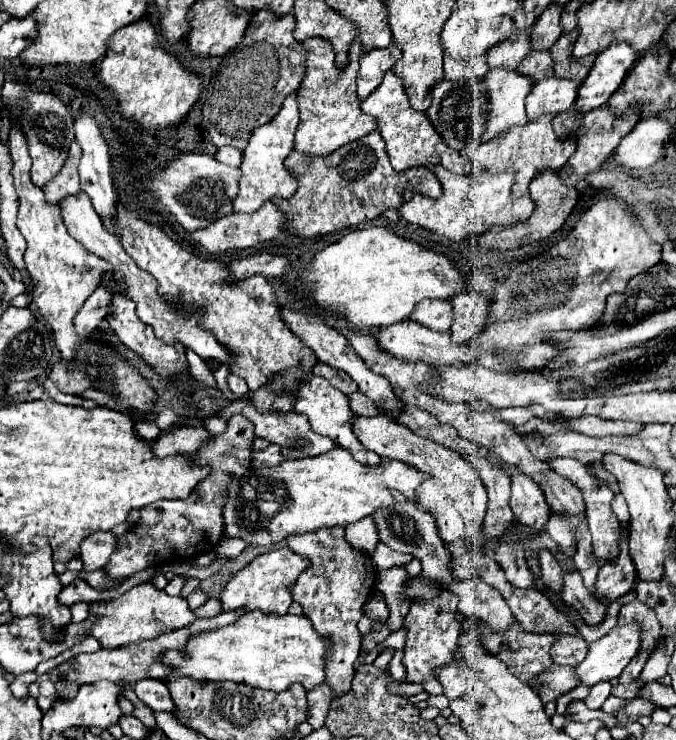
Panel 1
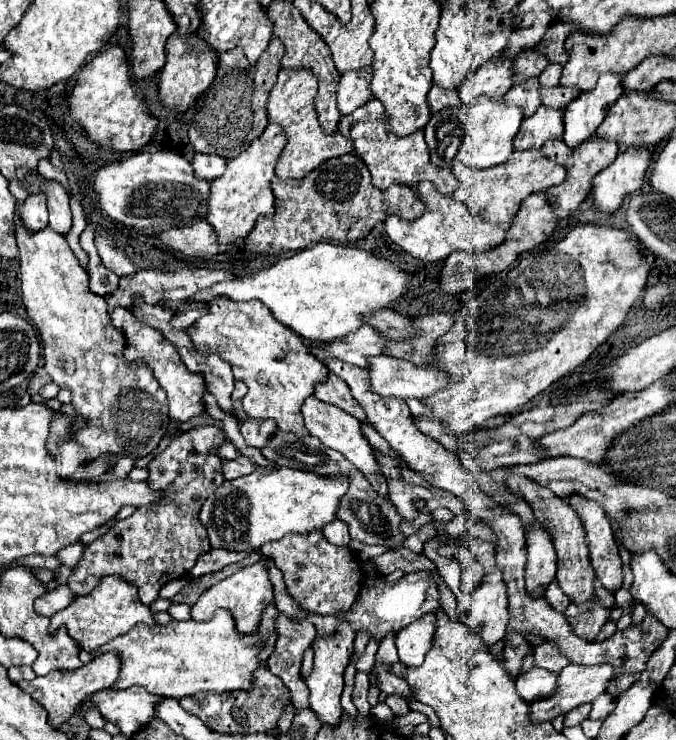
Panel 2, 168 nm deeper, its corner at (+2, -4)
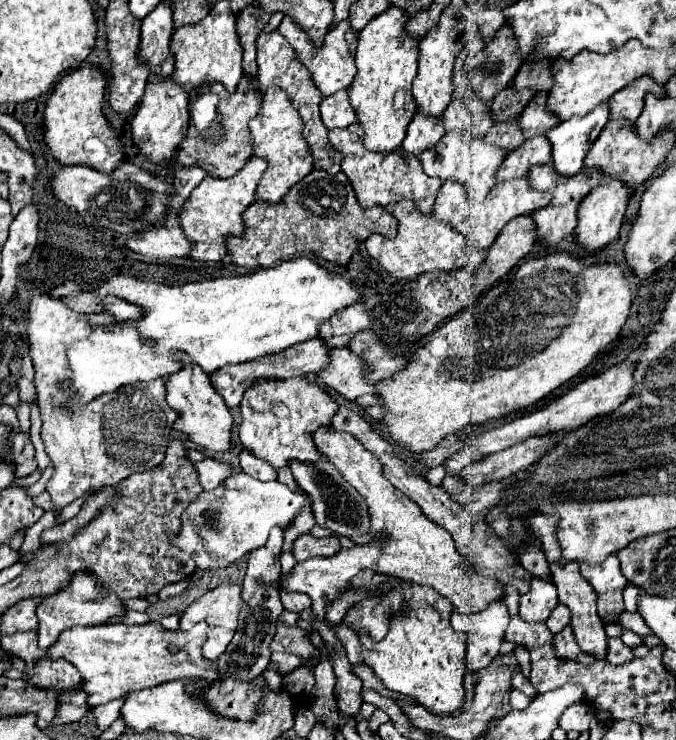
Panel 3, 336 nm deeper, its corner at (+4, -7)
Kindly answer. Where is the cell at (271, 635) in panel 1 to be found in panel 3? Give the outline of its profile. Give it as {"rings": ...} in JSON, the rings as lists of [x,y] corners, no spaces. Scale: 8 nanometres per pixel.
{"rings":[[[160,623],[144,625],[96,625],[72,627],[60,633],[60,639],[48,649],[50,659],[66,659],[82,675],[82,687],[88,693],[88,705],[96,707],[112,699],[120,699],[128,691],[140,691],[174,679],[190,679],[188,691],[210,687],[216,679],[216,663],[202,659],[208,625],[196,623],[190,631],[166,631]]]}

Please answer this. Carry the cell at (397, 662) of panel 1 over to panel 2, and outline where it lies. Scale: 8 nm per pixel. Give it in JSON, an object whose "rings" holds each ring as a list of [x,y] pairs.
{"rings":[[[390,695],[386,698],[386,704],[392,708],[394,716],[402,716],[402,714],[408,714],[410,712],[408,702],[402,696]]]}

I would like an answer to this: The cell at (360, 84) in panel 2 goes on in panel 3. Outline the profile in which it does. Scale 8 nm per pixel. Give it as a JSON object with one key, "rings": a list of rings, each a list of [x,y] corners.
{"rings":[[[348,89],[338,91],[332,97],[322,99],[320,103],[320,117],[326,129],[344,129],[356,121],[356,115],[352,113],[352,107],[348,103]]]}

